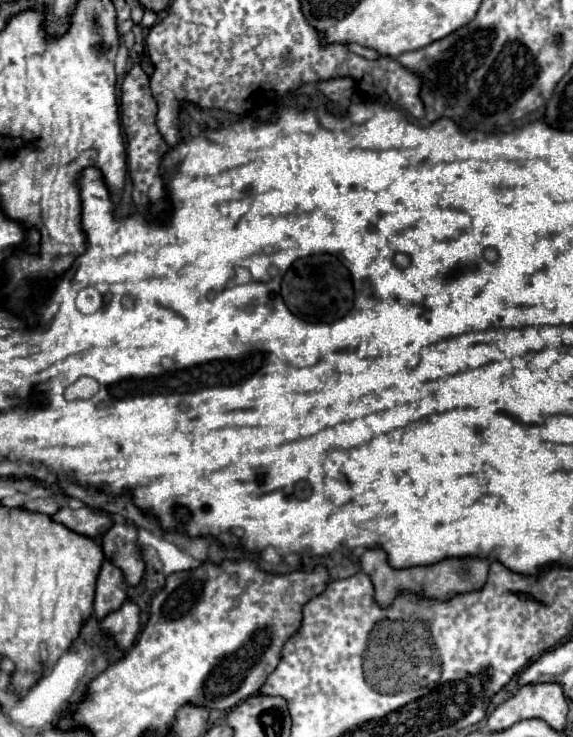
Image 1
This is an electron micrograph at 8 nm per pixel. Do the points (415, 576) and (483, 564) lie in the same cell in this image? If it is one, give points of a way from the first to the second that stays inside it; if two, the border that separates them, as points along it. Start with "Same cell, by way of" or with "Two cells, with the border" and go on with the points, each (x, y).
Same cell, by way of (449, 569)

